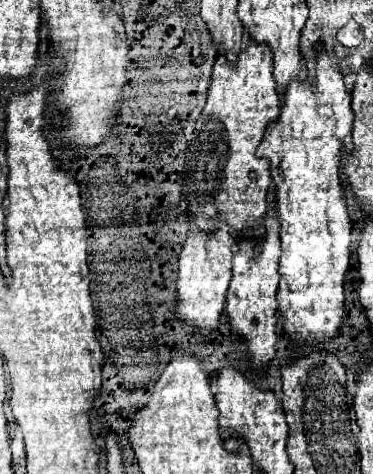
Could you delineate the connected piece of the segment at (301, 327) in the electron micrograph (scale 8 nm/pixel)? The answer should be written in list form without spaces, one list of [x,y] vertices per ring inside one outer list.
[[[315,46],[315,82],[309,78],[297,78],[287,84],[283,92],[283,104],[279,118],[267,126],[263,142],[259,144],[259,156],[269,158],[271,178],[279,200],[279,222],[281,222],[281,260],[279,260],[279,312],[283,318],[283,330],[303,344],[305,340],[333,338],[343,324],[343,280],[349,270],[351,256],[351,224],[347,214],[347,200],[341,190],[339,160],[341,150],[351,150],[351,94],[345,88],[343,74],[331,66],[331,58],[325,46]]]

